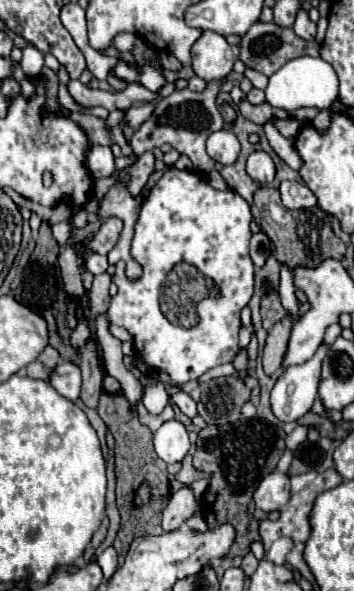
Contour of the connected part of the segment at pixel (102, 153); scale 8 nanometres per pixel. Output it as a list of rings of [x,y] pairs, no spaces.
[[[95,145],[95,147],[91,147],[91,151],[87,155],[87,167],[95,177],[111,177],[115,171],[113,159],[115,157],[109,147]]]

